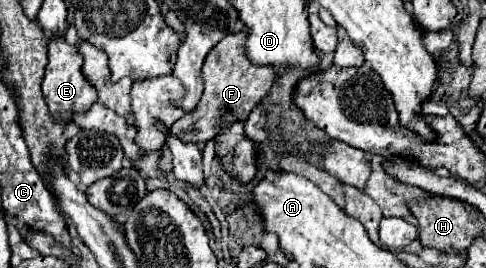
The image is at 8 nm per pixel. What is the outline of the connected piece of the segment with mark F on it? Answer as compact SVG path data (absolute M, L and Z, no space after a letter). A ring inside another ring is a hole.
M245 28L241 32L229 34L209 52L203 64L205 92L197 108L185 114L177 124L173 124L173 136L181 138L183 142L209 142L215 138L221 126L227 126L233 120L247 120L249 112L269 94L275 82L275 68L249 62L249 58L245 56L245 36Z

